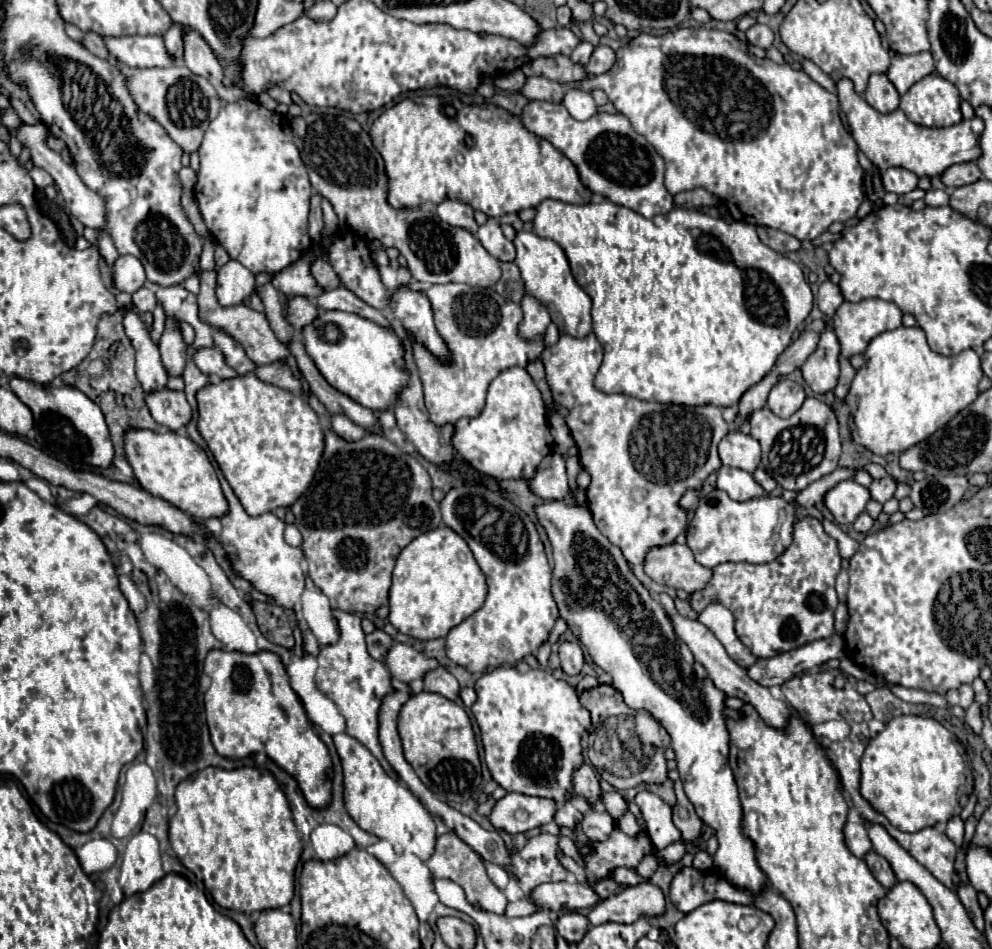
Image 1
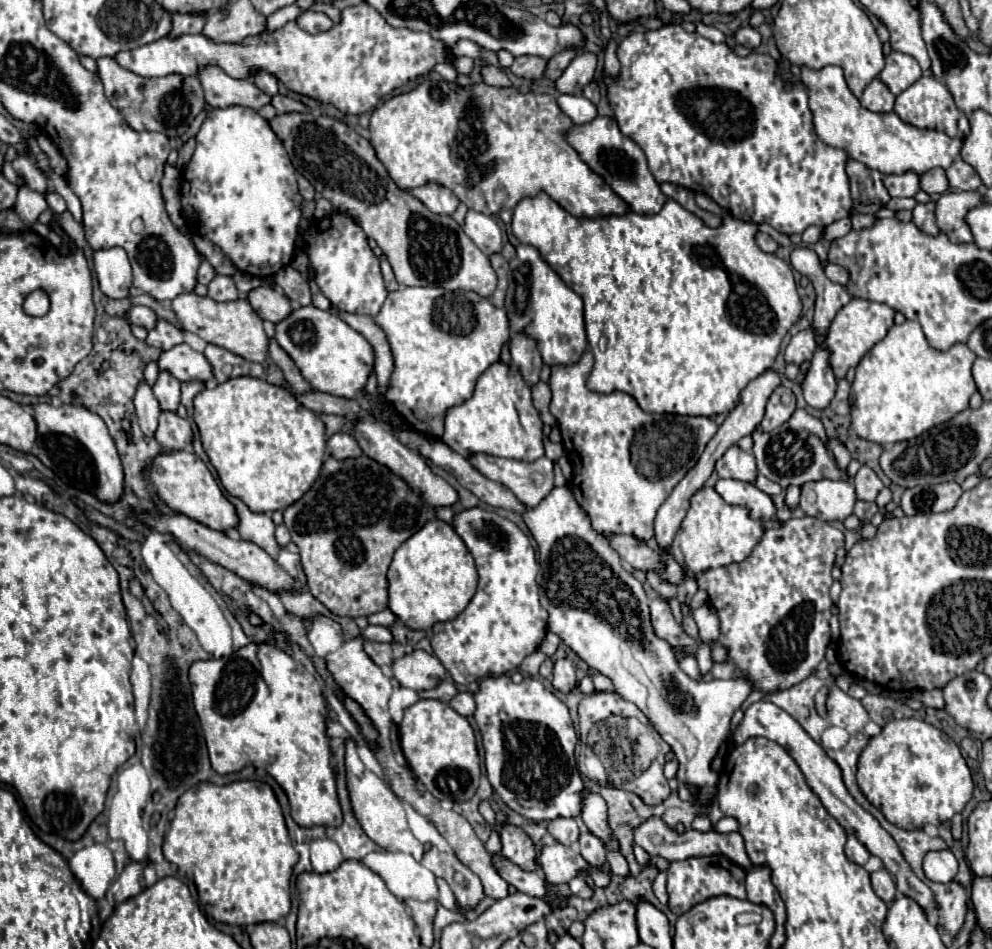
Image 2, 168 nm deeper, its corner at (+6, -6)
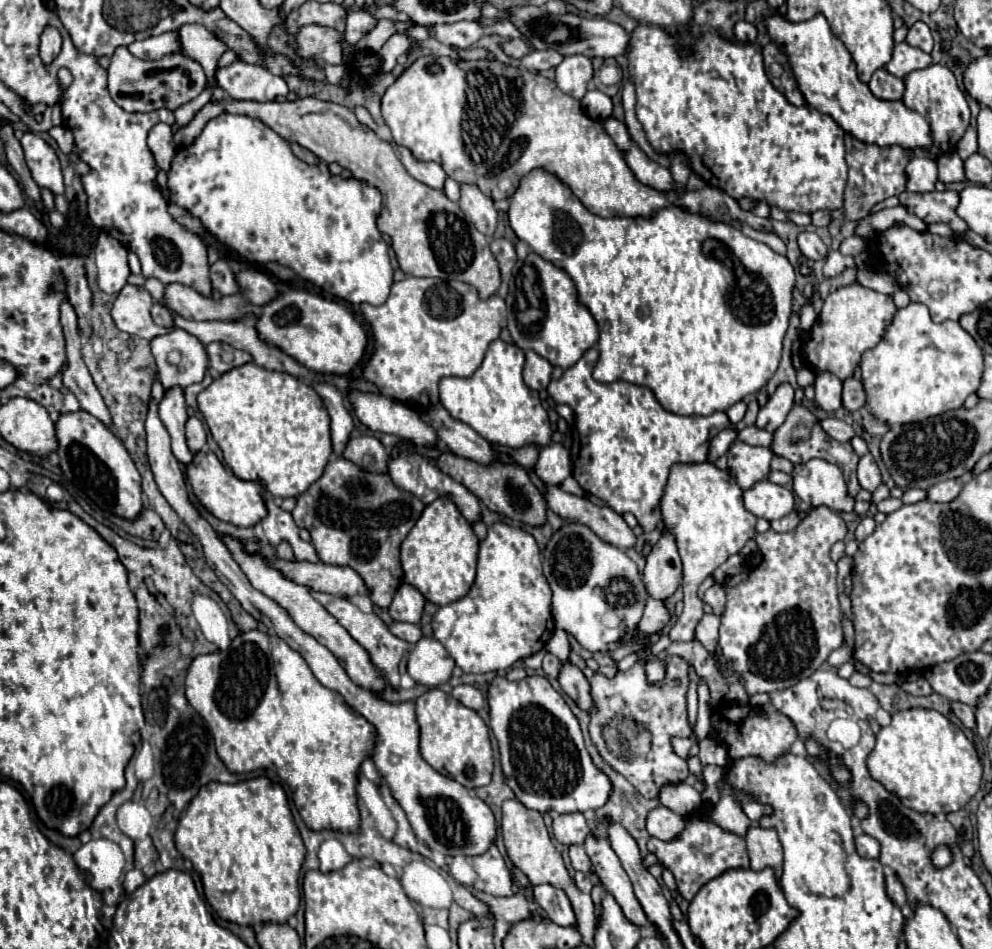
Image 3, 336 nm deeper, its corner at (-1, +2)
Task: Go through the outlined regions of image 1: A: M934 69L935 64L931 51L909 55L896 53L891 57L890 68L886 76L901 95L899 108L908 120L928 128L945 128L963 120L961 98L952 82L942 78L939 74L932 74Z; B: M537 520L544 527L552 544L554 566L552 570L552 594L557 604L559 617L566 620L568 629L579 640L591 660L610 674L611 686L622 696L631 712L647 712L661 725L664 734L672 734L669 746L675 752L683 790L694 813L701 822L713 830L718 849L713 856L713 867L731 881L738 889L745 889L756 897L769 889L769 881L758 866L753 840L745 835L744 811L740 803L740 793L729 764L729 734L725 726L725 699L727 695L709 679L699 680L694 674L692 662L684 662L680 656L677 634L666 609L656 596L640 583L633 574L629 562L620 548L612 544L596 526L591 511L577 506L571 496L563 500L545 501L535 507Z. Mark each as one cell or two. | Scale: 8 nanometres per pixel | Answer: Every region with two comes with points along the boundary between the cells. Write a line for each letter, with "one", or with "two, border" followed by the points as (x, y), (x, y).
A: two, border (931, 74), (929, 73), (918, 79), (901, 95)
B: one

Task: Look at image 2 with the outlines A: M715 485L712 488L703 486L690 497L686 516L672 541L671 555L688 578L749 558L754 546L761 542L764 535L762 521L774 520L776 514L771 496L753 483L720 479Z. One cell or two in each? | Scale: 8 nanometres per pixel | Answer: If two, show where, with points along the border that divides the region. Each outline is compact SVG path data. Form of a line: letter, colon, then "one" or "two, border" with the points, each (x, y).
A: two, border (715, 487), (715, 490), (728, 503), (739, 505), (751, 517), (761, 521)

